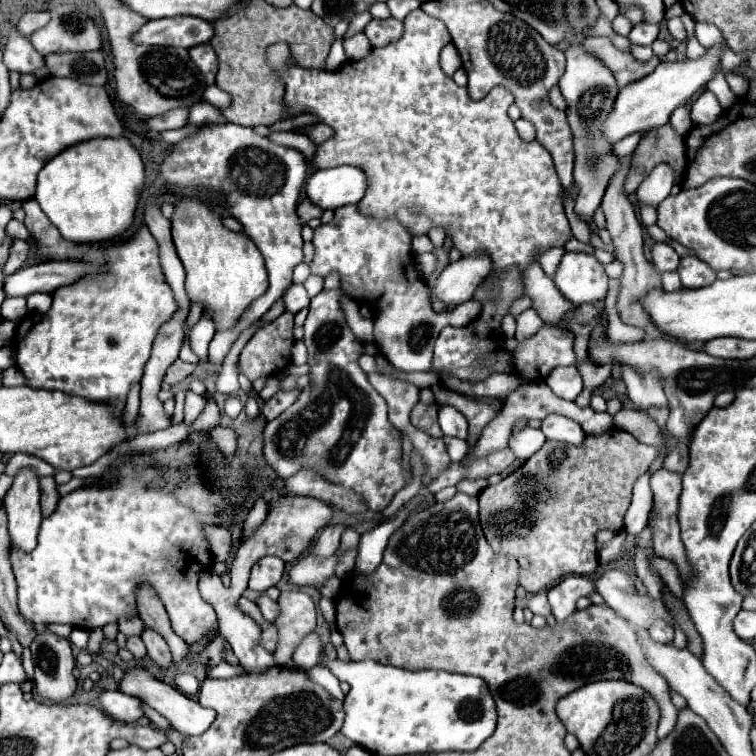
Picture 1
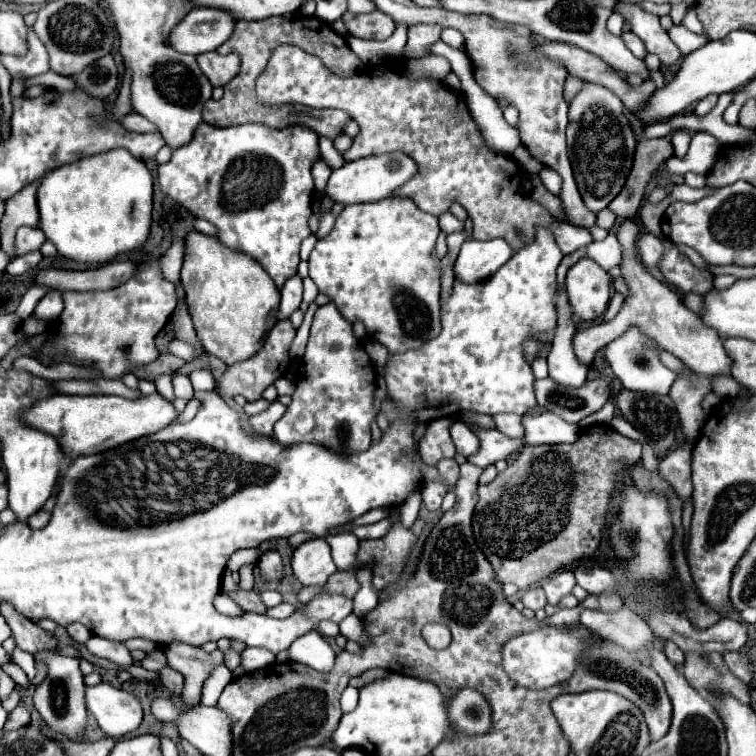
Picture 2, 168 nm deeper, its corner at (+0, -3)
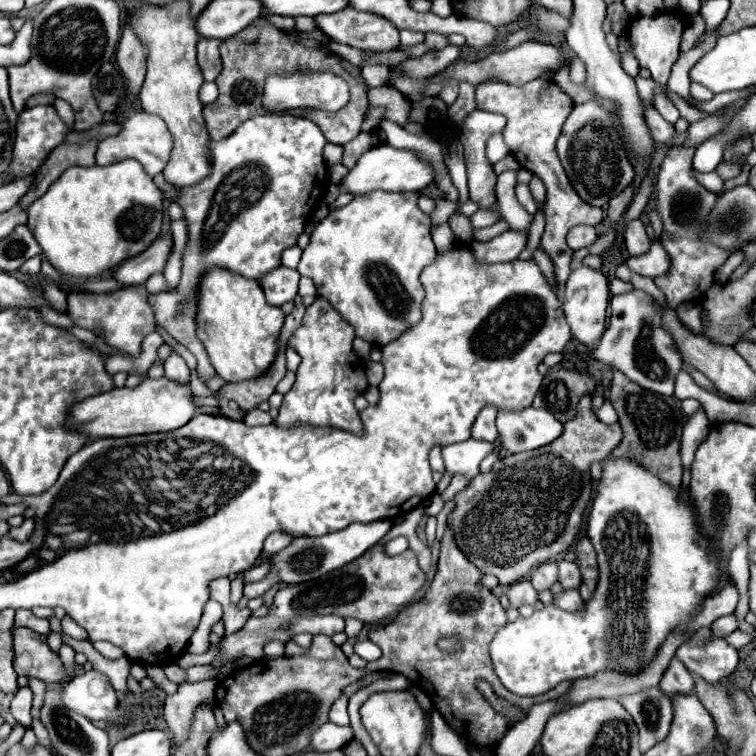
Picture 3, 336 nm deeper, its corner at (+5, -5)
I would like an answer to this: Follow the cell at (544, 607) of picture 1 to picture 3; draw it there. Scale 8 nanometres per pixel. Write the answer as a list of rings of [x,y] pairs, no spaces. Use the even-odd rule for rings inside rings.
[[[518,581],[518,583],[510,585],[506,595],[510,599],[510,605],[516,609],[522,605],[534,605],[538,601],[538,593],[530,581]]]

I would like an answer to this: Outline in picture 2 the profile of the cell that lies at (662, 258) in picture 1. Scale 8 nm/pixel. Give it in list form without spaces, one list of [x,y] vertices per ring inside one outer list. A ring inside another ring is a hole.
[[[651,233],[639,235],[639,239],[637,239],[637,253],[639,253],[639,259],[645,265],[657,267],[659,259],[661,259],[661,251],[663,251],[663,245],[661,245],[659,237],[655,237]]]

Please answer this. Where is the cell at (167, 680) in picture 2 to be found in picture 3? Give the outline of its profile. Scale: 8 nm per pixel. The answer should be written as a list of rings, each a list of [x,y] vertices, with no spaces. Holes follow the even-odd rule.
[[[200,681],[200,683],[180,683],[178,691],[166,697],[164,703],[164,719],[174,733],[176,743],[188,735],[188,719],[192,719],[192,711],[196,703],[204,699],[204,695],[214,693],[216,681]]]

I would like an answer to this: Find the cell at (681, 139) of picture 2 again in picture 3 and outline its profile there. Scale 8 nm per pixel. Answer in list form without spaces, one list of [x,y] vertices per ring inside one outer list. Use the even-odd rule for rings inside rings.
[[[692,169],[692,173],[694,173],[696,181],[700,181],[702,187],[706,187],[712,193],[722,193],[722,177],[716,171],[712,171],[712,173],[698,173],[696,169]]]

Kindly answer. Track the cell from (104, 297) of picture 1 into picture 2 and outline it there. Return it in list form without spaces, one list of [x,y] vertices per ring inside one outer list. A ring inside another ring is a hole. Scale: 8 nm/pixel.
[[[149,259],[139,265],[137,275],[133,275],[127,283],[115,289],[83,291],[83,293],[65,291],[63,301],[65,301],[65,309],[59,317],[61,325],[57,327],[57,335],[53,341],[47,341],[43,345],[41,353],[45,357],[55,357],[57,361],[69,361],[75,365],[93,365],[103,371],[103,377],[119,379],[131,371],[131,365],[147,365],[159,357],[159,351],[155,347],[155,337],[171,319],[171,313],[177,305],[177,295],[175,295],[175,287],[161,277],[157,259]]]

